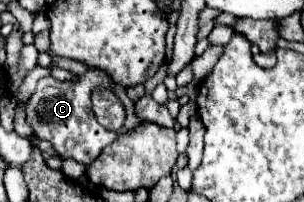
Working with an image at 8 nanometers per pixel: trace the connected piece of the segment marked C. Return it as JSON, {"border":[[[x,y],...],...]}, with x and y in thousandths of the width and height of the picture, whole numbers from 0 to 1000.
{"border":[[[289,342],[276,371],[257,371],[243,401],[184,401],[178,381],[145,381],[145,391],[125,401],[118,450],[86,500],[59,510],[66,530],[79,530],[86,599],[99,609],[112,658],[132,688],[164,698],[171,738],[184,748],[184,767],[197,787],[224,787],[230,777],[230,787],[243,787],[257,807],[283,807],[289,817],[329,767],[329,748],[349,718],[362,718],[388,678],[382,649],[342,639],[316,599],[316,579],[303,559],[303,450],[316,431],[368,441],[375,470],[401,500],[401,520],[414,540],[414,609],[401,619],[395,668],[467,609],[447,579],[447,559],[441,559],[441,510],[421,490],[414,441],[401,421],[382,421],[368,391],[355,391],[349,351],[322,351],[322,342]]]}

